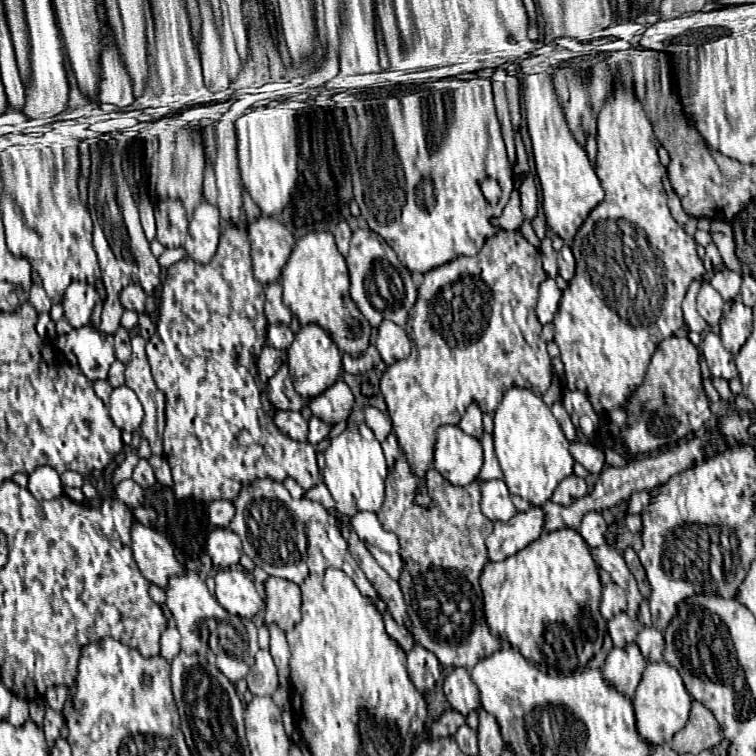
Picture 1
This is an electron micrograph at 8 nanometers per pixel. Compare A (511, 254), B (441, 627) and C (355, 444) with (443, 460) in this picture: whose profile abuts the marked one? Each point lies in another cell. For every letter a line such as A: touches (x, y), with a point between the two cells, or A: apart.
A: touches (435, 439)
B: touches (450, 481)
C: apart

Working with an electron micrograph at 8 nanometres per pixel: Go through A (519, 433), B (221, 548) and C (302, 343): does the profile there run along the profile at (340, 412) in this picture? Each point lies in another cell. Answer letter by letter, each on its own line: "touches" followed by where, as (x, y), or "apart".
A: apart
B: apart
C: touches (325, 388)

